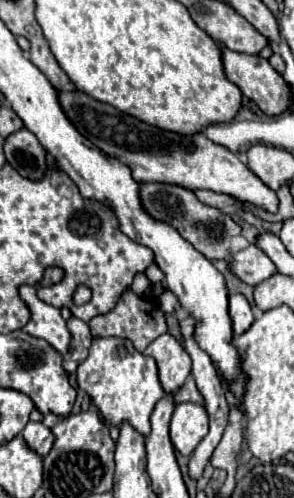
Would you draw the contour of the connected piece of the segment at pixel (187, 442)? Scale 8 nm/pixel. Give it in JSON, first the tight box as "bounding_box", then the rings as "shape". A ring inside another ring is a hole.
{"bounding_box":[170,403,208,455],"shape":[[[178,403],[172,413],[170,439],[176,451],[192,455],[196,445],[208,433],[208,413],[200,403]]]}

